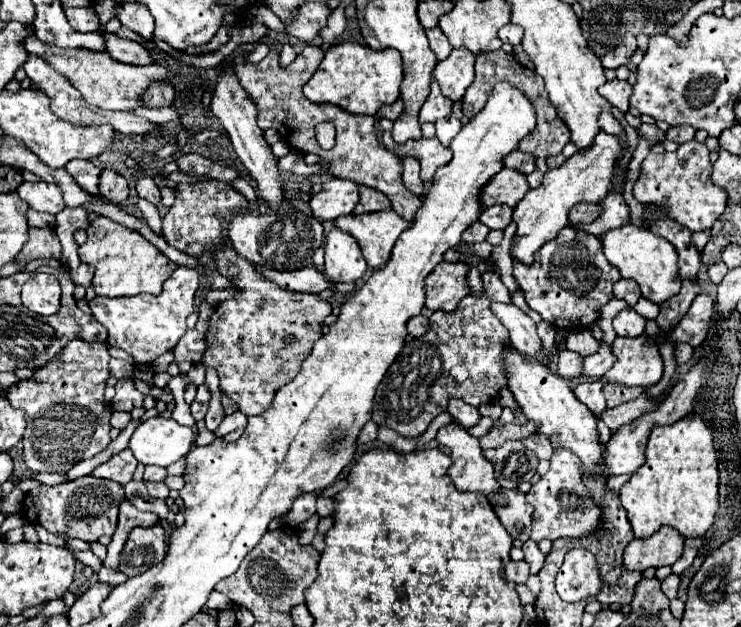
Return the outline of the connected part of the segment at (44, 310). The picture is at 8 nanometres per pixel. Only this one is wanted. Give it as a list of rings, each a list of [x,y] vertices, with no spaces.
[[[35,273],[23,285],[23,305],[37,315],[53,315],[59,309],[61,287],[55,275]]]

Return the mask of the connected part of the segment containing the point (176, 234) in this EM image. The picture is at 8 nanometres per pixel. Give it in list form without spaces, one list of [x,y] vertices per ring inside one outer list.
[[[197,153],[181,155],[175,163],[181,173],[191,173],[199,177],[199,181],[179,183],[177,187],[173,187],[175,203],[171,205],[169,213],[163,217],[163,235],[165,235],[165,241],[175,249],[187,255],[199,257],[205,251],[213,251],[225,245],[223,217],[229,217],[233,213],[237,215],[249,213],[249,201],[233,187],[233,181],[241,177],[237,169],[231,169],[219,161],[213,161]]]

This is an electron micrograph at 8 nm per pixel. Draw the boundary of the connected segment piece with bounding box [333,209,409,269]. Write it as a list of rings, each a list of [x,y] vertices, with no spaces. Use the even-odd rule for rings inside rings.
[[[393,209],[361,215],[351,213],[335,219],[333,223],[339,231],[345,231],[357,239],[367,265],[373,269],[387,263],[399,233],[409,225],[403,217],[395,215]]]

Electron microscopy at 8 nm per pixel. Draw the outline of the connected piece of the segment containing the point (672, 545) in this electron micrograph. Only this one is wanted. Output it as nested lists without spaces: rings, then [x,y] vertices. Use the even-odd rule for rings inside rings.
[[[661,527],[647,539],[633,539],[625,547],[625,567],[645,571],[647,567],[673,565],[683,553],[685,537],[673,527]]]

